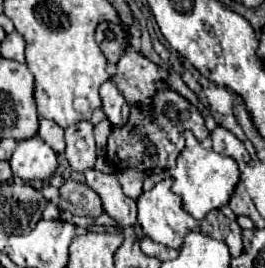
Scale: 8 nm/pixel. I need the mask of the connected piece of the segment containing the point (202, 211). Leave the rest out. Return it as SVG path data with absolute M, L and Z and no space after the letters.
M185 131L183 137L185 137L185 147L177 159L175 169L169 171L169 177L173 179L171 189L183 199L183 209L201 221L211 209L219 209L229 203L239 183L239 169L235 159L219 155L213 149L205 147L201 141L195 139L191 131Z

